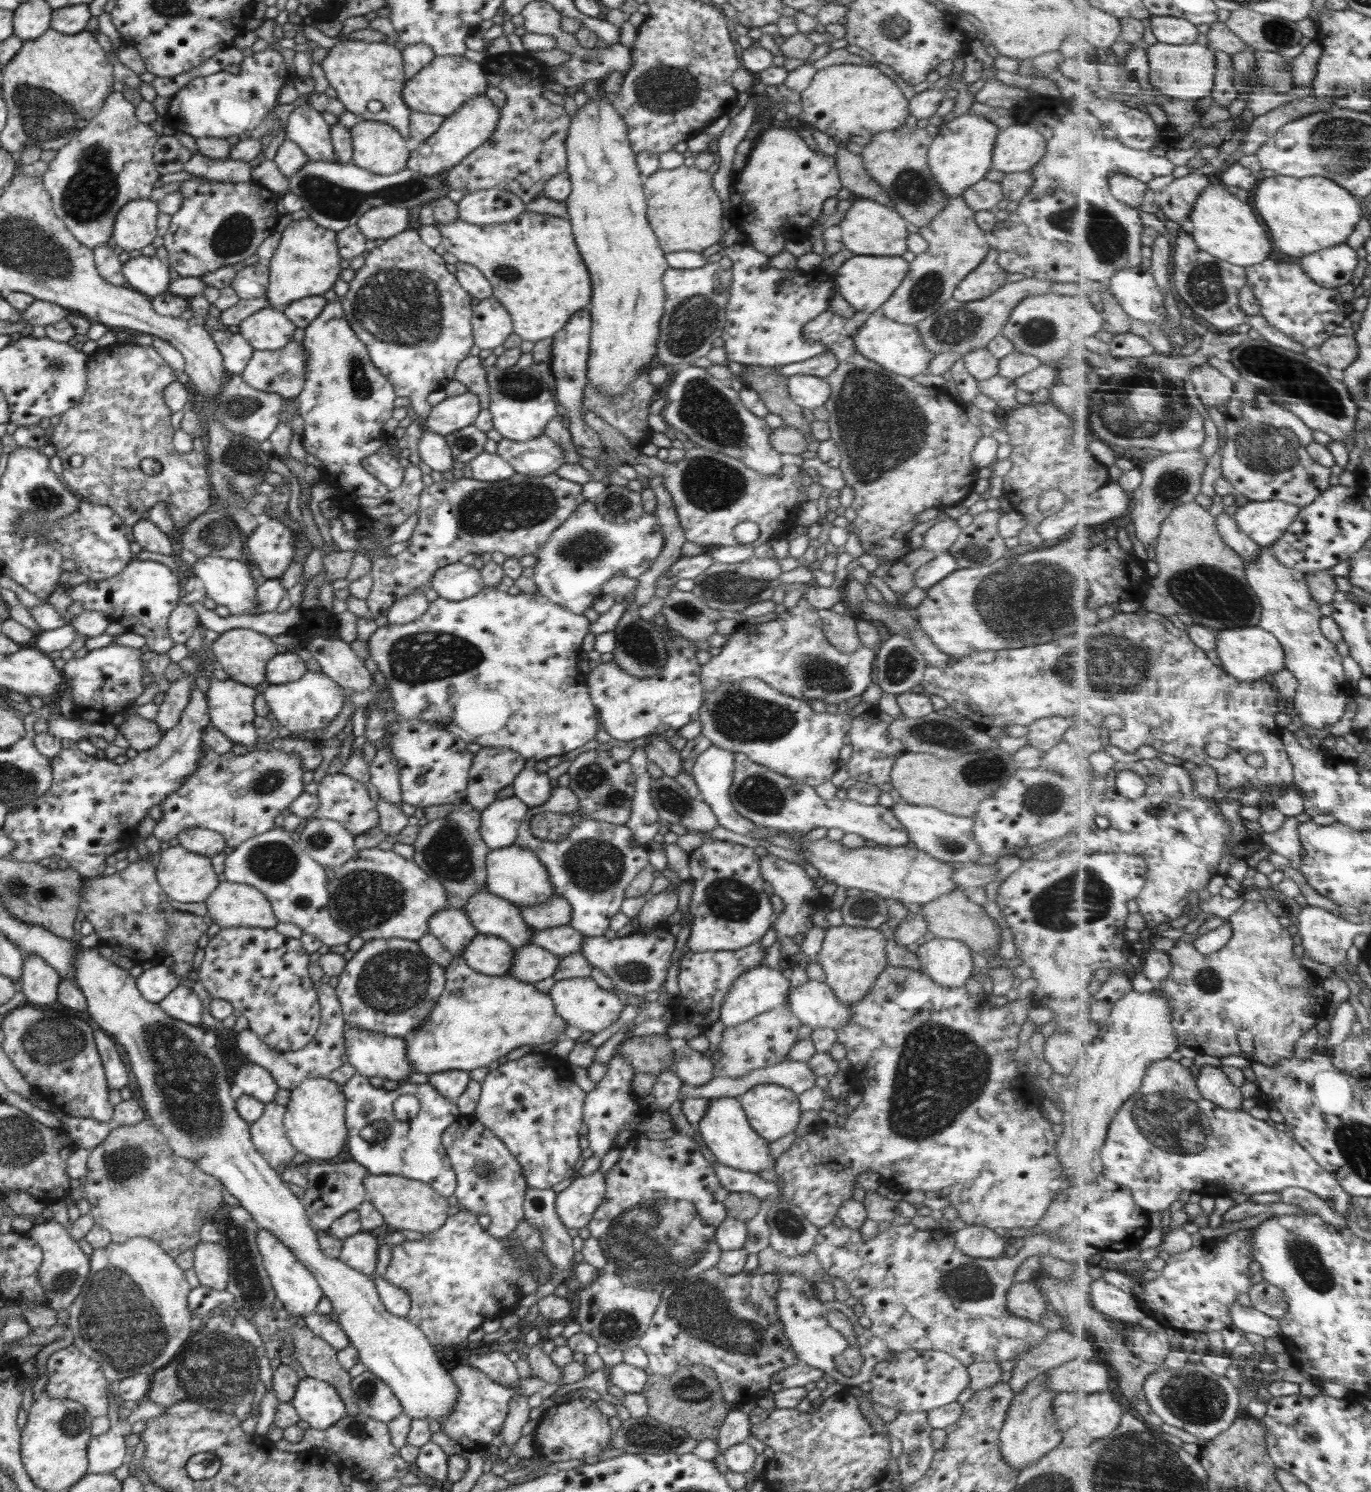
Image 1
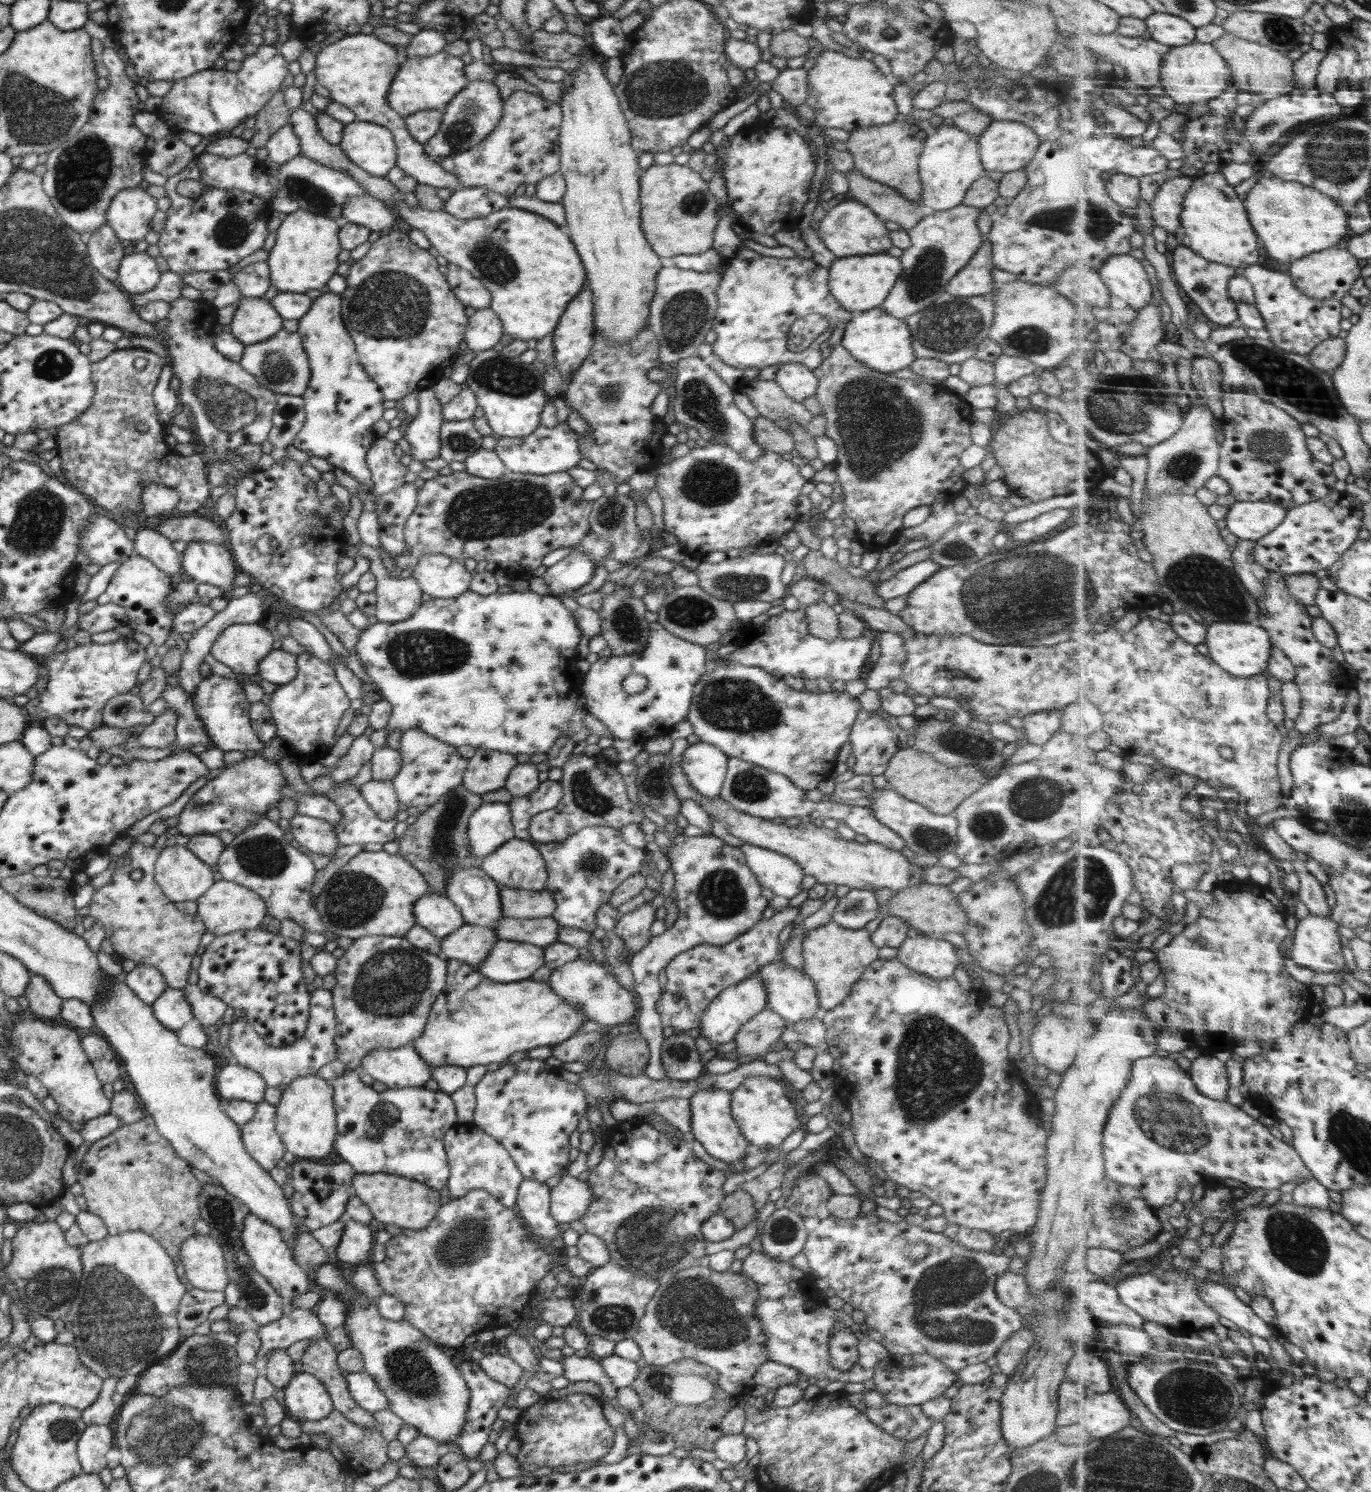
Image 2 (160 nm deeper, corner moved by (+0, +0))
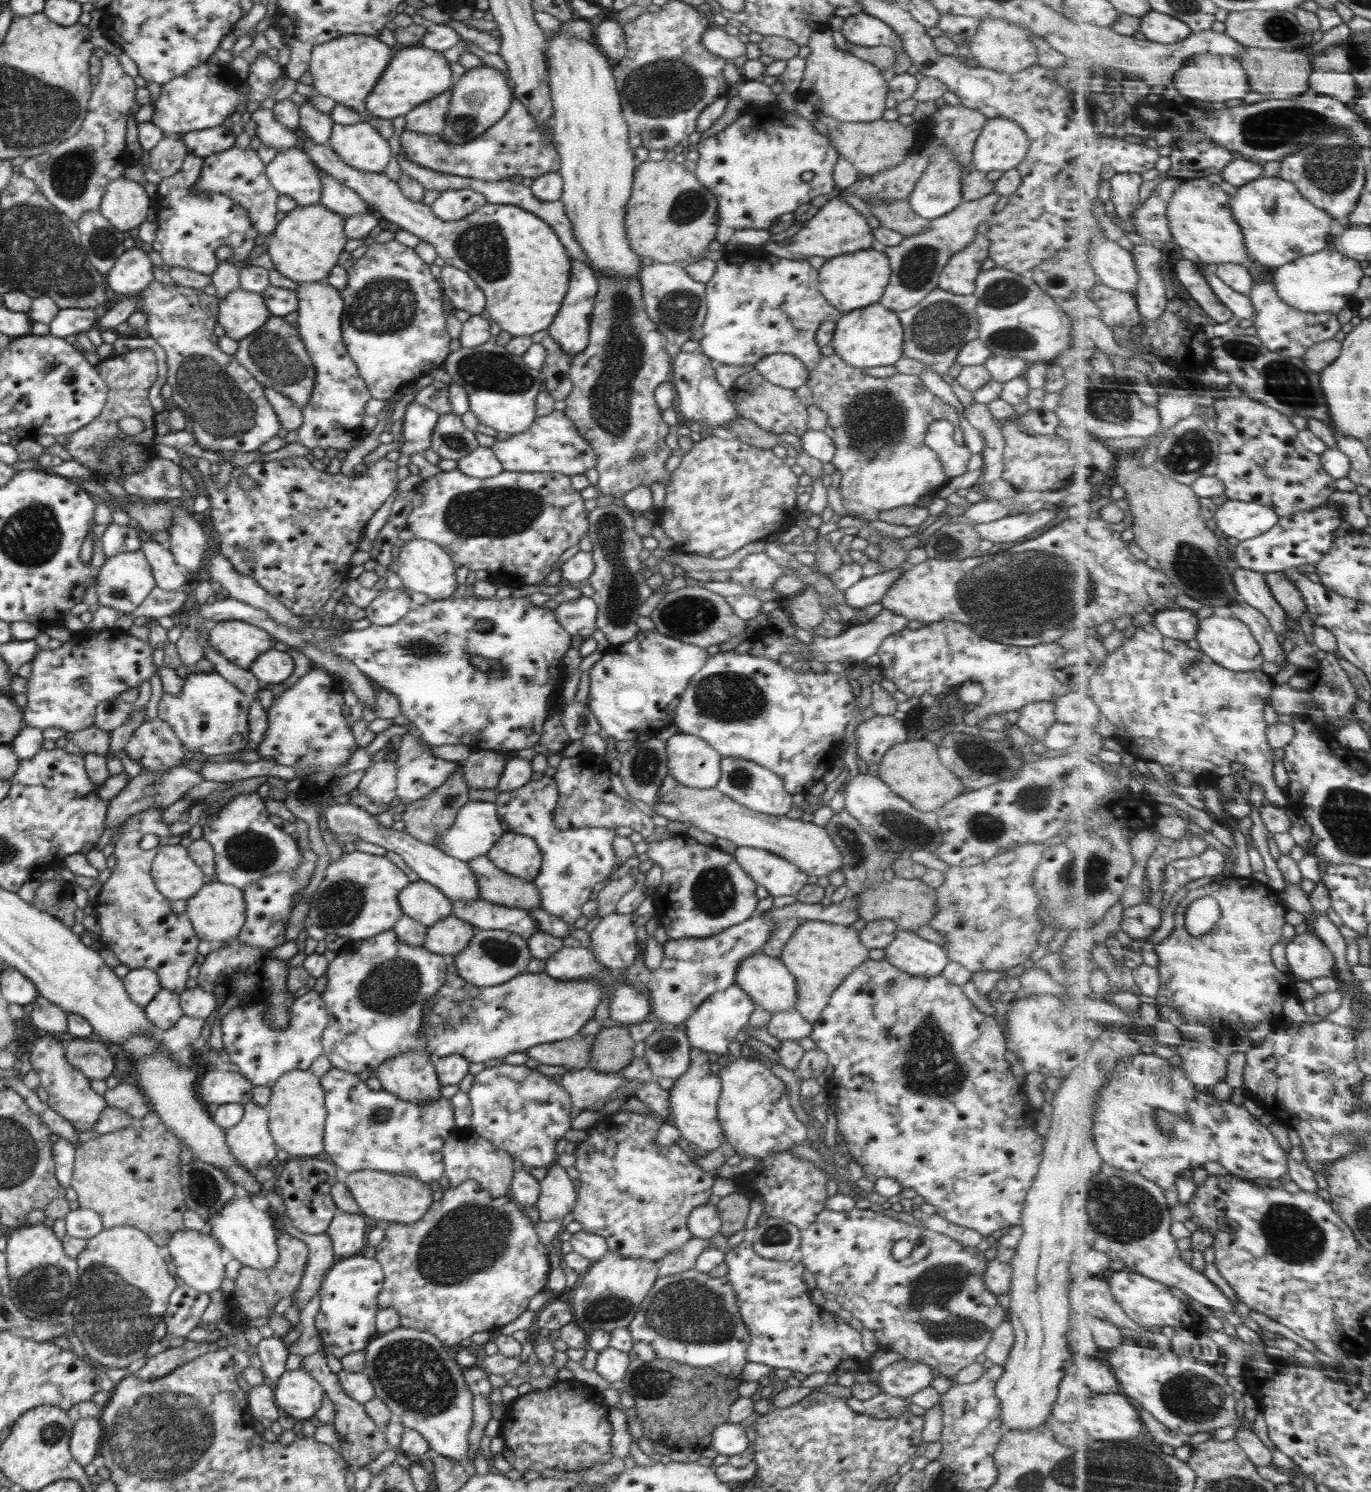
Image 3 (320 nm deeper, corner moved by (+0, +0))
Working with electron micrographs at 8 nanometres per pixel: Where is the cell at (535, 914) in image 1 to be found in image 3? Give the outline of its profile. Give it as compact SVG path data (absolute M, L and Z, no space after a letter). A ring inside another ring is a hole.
M486 855L474 857L467 863L478 877L479 895L482 899L528 912L530 909L541 907L541 898L534 882L510 876Z

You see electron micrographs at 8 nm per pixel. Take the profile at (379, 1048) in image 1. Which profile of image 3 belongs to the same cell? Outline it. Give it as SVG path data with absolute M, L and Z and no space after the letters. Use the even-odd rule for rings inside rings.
M409 1051L385 1060L375 1068L374 1076L382 1082L381 1091L396 1095L400 1100L406 1100L416 1105L426 1105L432 1100L440 1100L440 1081L436 1075L435 1066L430 1063L428 1053Z

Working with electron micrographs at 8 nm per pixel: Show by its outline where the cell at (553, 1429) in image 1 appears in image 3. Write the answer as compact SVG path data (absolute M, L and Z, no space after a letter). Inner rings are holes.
M575 1378L558 1381L545 1389L516 1397L507 1404L504 1421L500 1422L500 1435L505 1445L513 1450L513 1468L521 1473L544 1469L568 1472L592 1468L608 1462L612 1457L613 1428L608 1420L609 1406L603 1393Z

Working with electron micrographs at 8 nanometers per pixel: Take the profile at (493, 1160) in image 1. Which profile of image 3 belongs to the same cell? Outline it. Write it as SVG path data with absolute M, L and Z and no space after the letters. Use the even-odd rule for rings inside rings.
M455 1127L444 1140L442 1157L449 1187L454 1188L465 1180L475 1180L487 1188L493 1197L510 1195L509 1186L515 1173L513 1159L504 1150L496 1149L472 1128Z

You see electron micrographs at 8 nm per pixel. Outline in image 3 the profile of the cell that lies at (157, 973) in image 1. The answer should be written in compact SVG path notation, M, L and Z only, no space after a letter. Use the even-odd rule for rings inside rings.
M134 968L123 978L129 997L144 1008L161 989L159 976L150 968Z

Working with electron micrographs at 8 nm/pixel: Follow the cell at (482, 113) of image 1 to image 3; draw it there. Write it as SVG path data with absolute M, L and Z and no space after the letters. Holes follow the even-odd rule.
M485 64L467 69L450 91L448 121L440 133L442 142L446 144L465 144L484 134L490 126L504 117L514 97L512 84L506 74Z

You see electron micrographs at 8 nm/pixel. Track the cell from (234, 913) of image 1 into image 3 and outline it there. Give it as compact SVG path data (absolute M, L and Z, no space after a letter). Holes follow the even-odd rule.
M211 882L204 884L194 896L187 900L185 913L192 923L199 940L220 944L236 938L246 920L246 903L243 890L230 884Z

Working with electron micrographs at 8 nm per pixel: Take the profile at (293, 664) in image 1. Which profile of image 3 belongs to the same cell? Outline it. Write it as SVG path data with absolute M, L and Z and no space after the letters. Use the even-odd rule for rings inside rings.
M270 649L254 660L249 672L261 683L280 684L293 674L294 668L294 660L290 653Z

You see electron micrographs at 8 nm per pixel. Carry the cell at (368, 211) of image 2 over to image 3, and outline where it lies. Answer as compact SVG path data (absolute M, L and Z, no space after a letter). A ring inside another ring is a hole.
M320 170L319 176L322 179L322 198L320 198L320 203L324 207L329 208L332 212L341 214L343 217L373 211L364 199L360 199L360 196L354 190L344 187L334 178L330 178L330 175L324 170Z

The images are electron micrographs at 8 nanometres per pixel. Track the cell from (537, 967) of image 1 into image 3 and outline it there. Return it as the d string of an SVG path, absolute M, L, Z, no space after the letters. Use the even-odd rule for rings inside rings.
M475 928L472 938L469 945L450 959L466 982L478 987L493 987L527 972L526 966L533 956L529 953L526 939L505 930L481 928Z

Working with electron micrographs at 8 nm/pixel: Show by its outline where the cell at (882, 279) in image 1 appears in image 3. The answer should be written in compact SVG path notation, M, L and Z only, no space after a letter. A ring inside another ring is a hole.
M874 249L860 250L827 259L818 270L818 290L826 300L842 313L878 303L888 284L892 269L890 260Z

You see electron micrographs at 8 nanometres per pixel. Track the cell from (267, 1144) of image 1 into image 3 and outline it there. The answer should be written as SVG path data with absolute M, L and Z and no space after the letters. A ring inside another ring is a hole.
M253 1101L243 1106L244 1116L240 1123L225 1132L230 1155L247 1170L265 1170L278 1152L268 1129L268 1113Z

